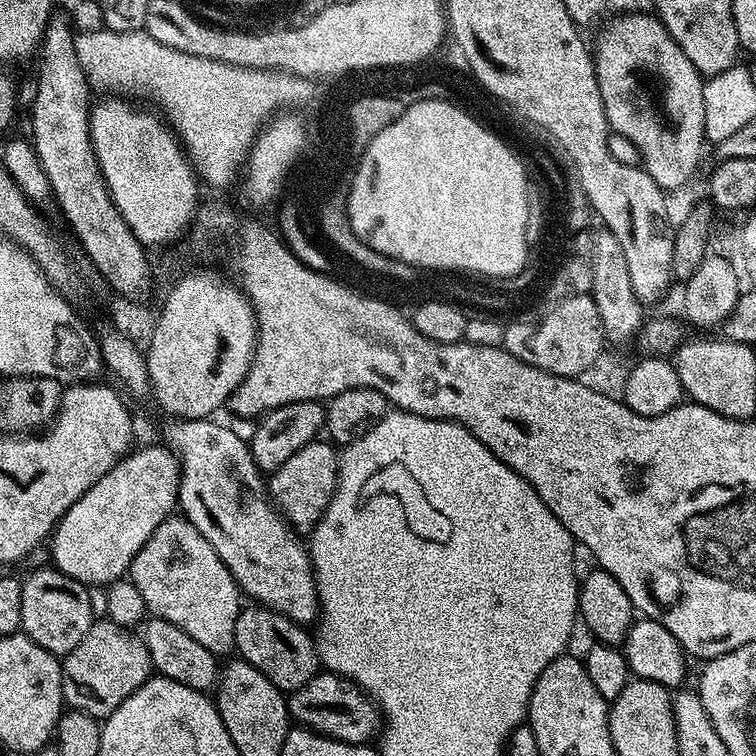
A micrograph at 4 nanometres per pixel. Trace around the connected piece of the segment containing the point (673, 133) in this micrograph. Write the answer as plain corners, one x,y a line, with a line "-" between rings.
626,12
605,24
596,48
594,44
594,63
608,127
638,146
642,167
659,188
676,188
686,183
700,164
700,144
705,143
704,80
655,15

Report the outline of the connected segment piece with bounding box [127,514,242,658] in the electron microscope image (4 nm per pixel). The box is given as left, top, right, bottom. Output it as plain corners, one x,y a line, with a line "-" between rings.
173,514
160,523
158,530
150,534
146,546
138,550
127,575
142,594
147,611
155,619
170,622
178,626
178,630
186,630
186,634
190,634
194,642
206,646
206,650
210,650
218,658
227,657
227,652
231,653
235,649
234,622
242,607
240,587
236,585
236,579
230,574
230,570
226,570
226,562
218,558
218,550
214,550
214,546
210,546
210,542
206,542
206,538
198,534
198,526
191,524
183,514

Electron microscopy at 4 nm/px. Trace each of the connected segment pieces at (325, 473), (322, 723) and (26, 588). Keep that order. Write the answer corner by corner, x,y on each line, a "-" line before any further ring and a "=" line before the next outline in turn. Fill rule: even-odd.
313,442
302,446
278,470
267,477
266,487
277,512
296,529
297,533
308,534
318,526
326,514
332,496
336,493
338,479
338,452
331,443
=
327,670
317,671
306,686
287,697
289,717
299,727
321,732
335,740
347,744
368,744
381,731
382,713
372,702
371,696
363,688
357,688
345,676
337,676
=
55,566
40,568
22,580
22,622
23,635
29,636
42,650
51,652
57,658
67,656
94,623
91,610
89,585
62,574

